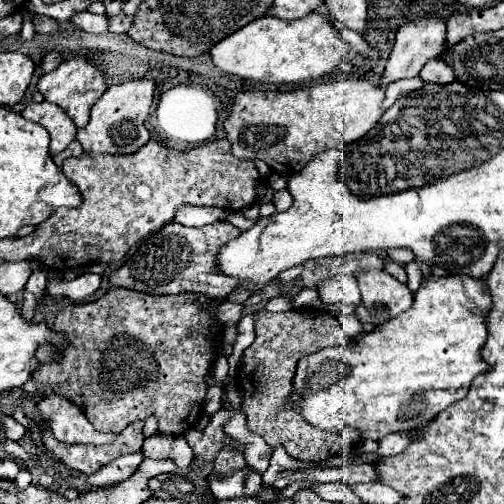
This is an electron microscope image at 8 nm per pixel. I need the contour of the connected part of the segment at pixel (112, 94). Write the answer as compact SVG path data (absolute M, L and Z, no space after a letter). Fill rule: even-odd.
M129 80L123 84L115 84L107 88L107 92L93 104L91 120L85 128L77 130L77 140L83 144L89 156L95 154L131 154L137 152L149 140L149 130L145 122L149 118L149 110L153 104L157 82L155 80Z

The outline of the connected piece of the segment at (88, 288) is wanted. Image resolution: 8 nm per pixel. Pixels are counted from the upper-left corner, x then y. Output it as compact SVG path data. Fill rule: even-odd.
M81 274L75 280L69 282L57 282L51 280L47 282L47 290L53 296L65 296L71 302L85 302L89 296L95 294L95 290L101 284L101 274Z

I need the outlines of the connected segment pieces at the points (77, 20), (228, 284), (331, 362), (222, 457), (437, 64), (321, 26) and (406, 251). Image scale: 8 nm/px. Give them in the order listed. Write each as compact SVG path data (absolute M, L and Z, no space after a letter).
M79 12L71 18L71 24L85 32L95 32L95 34L109 30L109 20L105 14L99 16L99 14L91 14L91 12Z
M227 220L201 228L187 228L177 222L171 222L163 230L143 240L139 244L139 250L109 276L109 284L153 296L201 292L211 300L225 300L227 294L231 294L239 286L239 280L221 272L217 264L217 252L239 234L241 230L229 224Z
M471 276L423 280L419 292L415 292L413 306L395 320L381 324L375 332L363 332L347 346L325 348L301 358L293 378L295 406L317 428L337 432L341 426L353 426L361 432L363 440L379 440L433 420L449 404L467 396L475 376L489 372L489 364L481 360L481 348L487 340L485 316L489 308L491 296L485 292L485 280L473 280Z
M229 440L225 442L225 450L219 452L217 460L215 460L215 466L213 466L213 474L217 478L223 478L223 476L231 476L239 470L243 470L247 464L243 460L243 456L239 452L231 452L229 450Z
M441 58L429 60L429 62L423 66L423 70L421 70L419 76L421 76L425 82L437 82L437 84L449 84L449 82L455 80L453 70L451 70Z
M309 12L309 16L297 20L279 20L273 16L257 18L215 44L209 52L213 64L227 74L261 84L303 84L335 72L343 62L347 44L327 16Z
M409 248L388 249L387 255L394 262L402 264L407 264L414 258L414 254Z

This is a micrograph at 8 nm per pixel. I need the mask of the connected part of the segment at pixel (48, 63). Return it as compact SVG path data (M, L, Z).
M57 52L45 54L43 60L41 60L41 66L39 66L39 68L41 68L41 76L57 70L57 64L61 64L61 56L57 56Z

